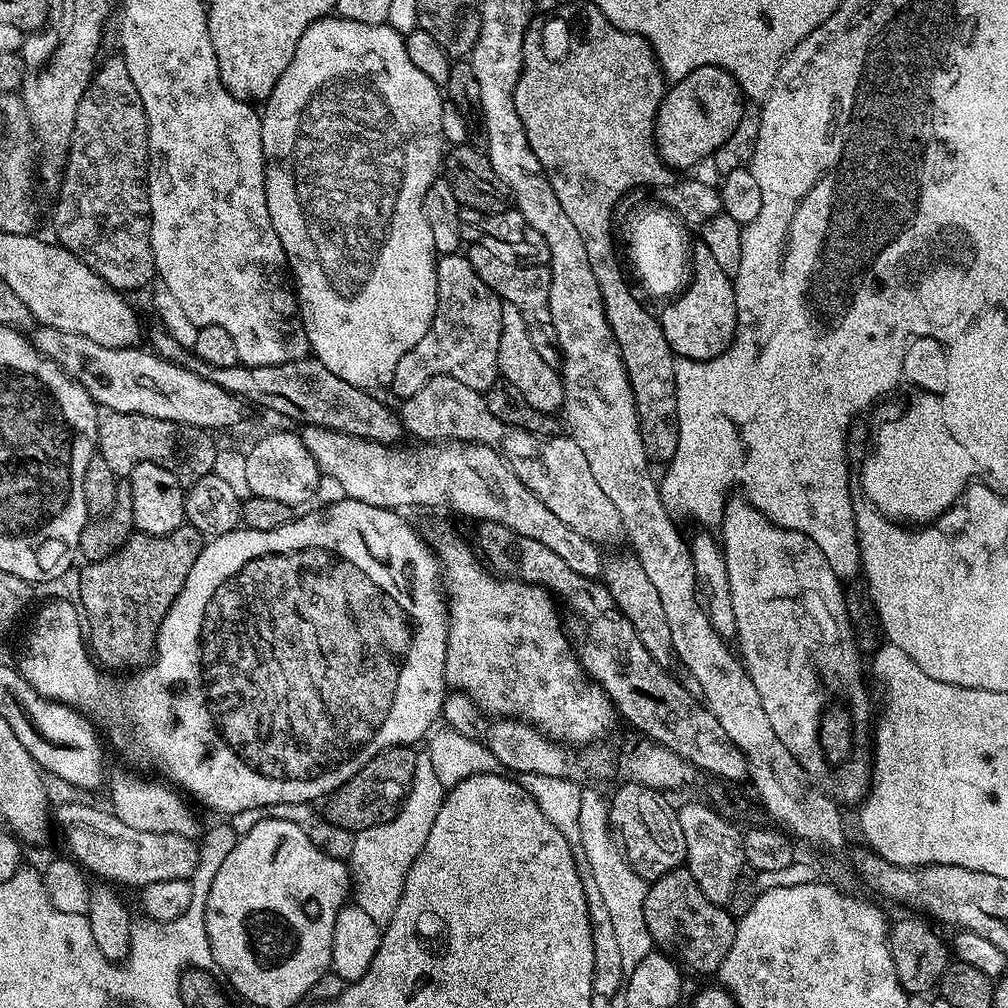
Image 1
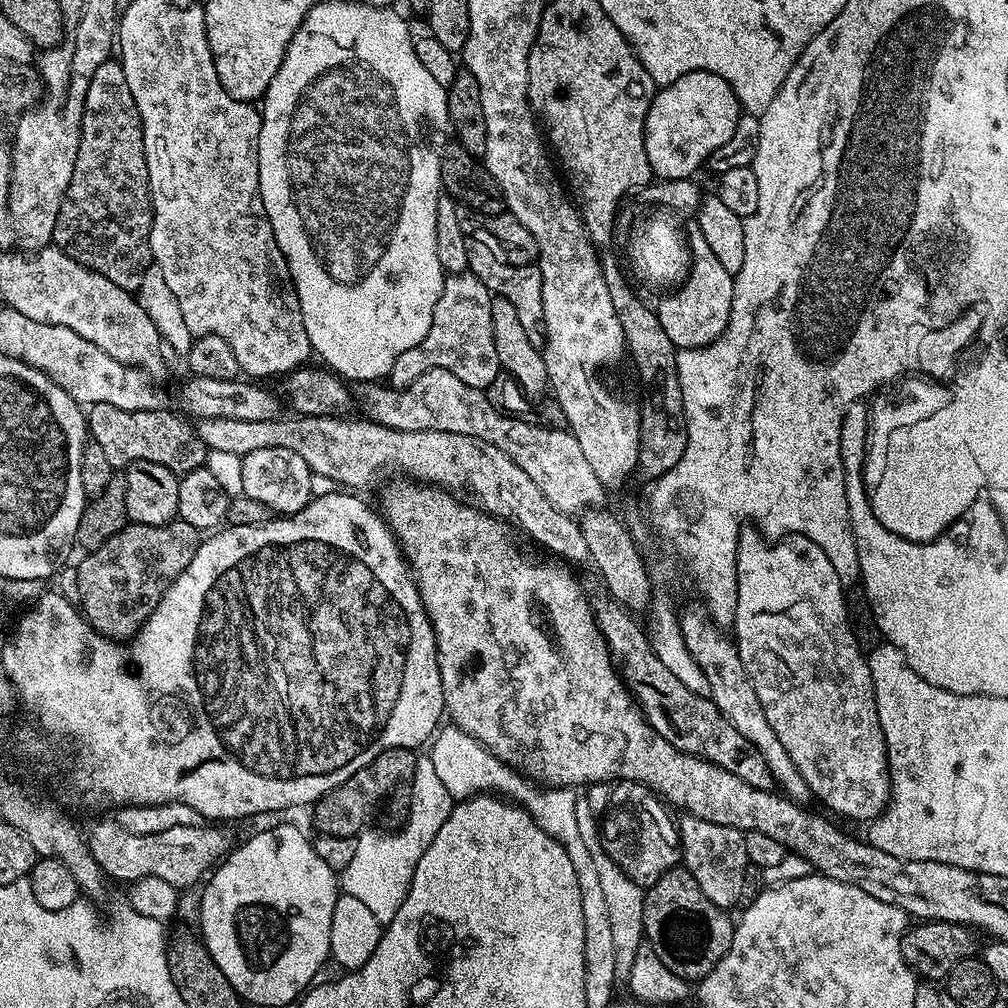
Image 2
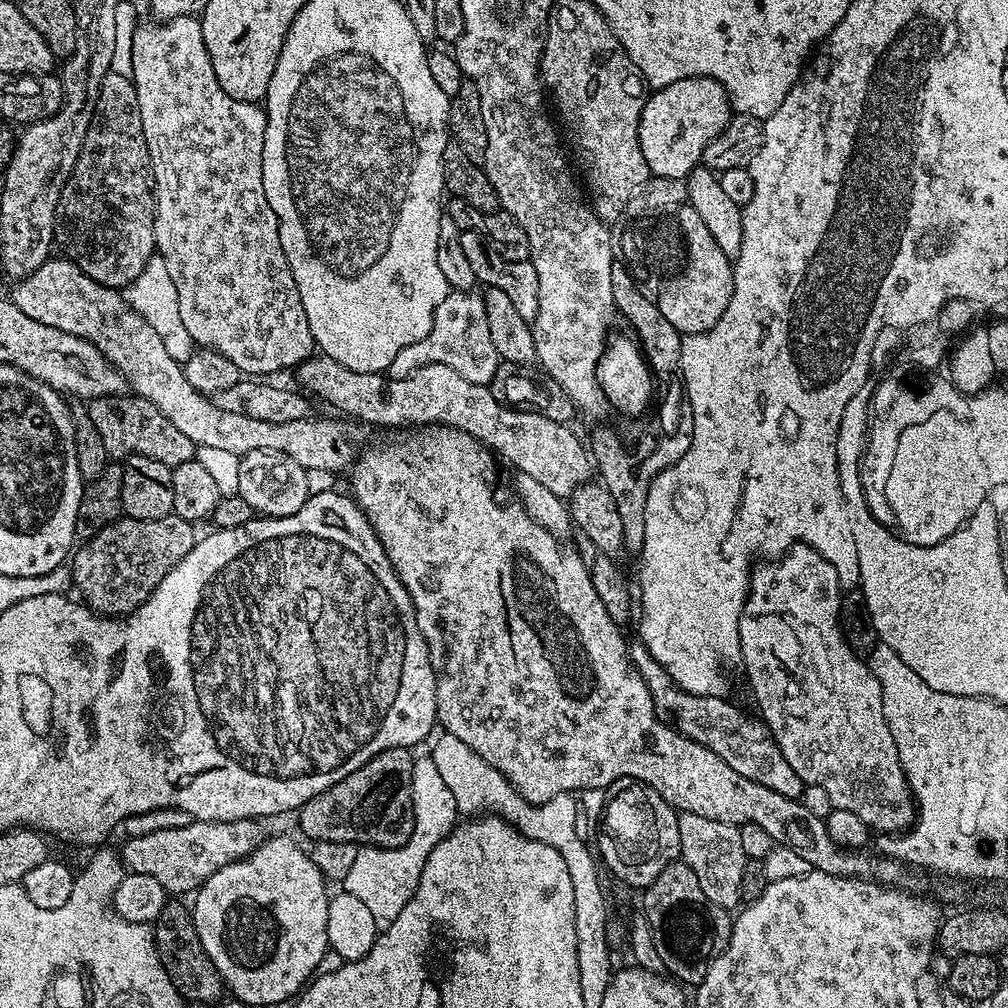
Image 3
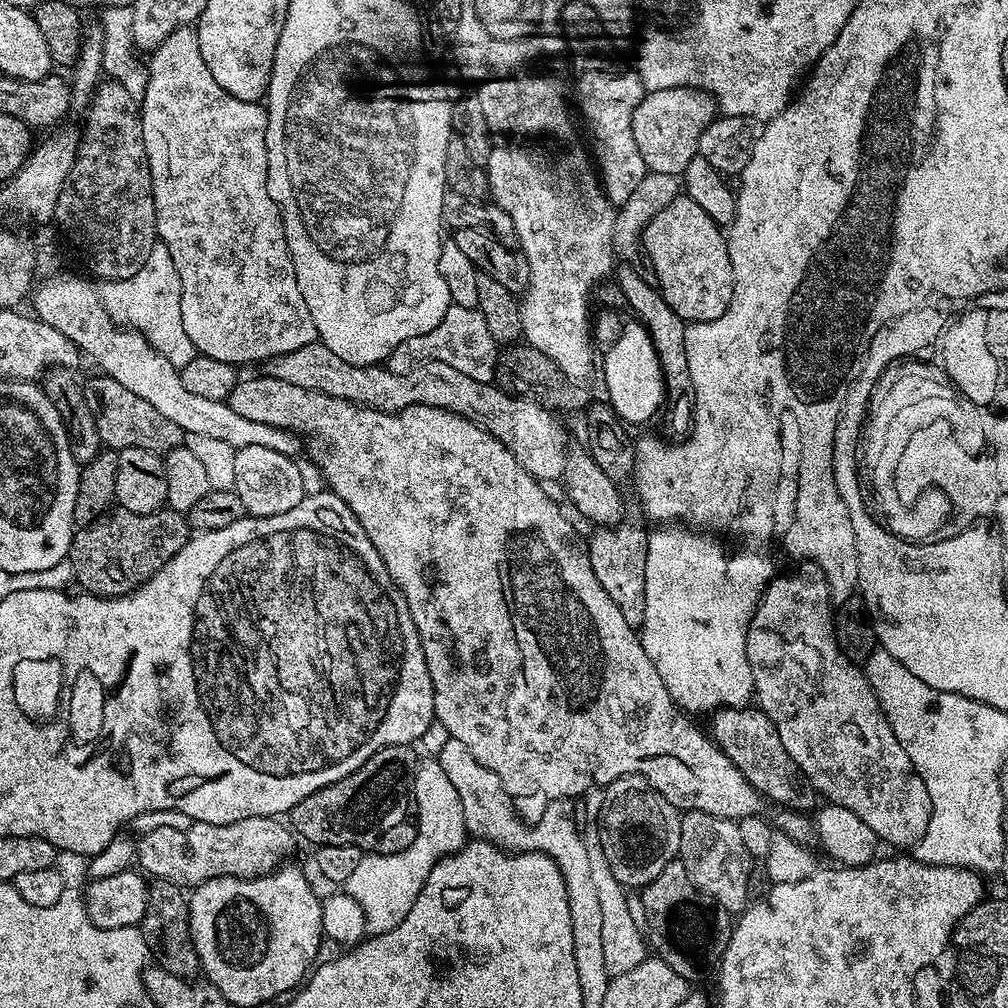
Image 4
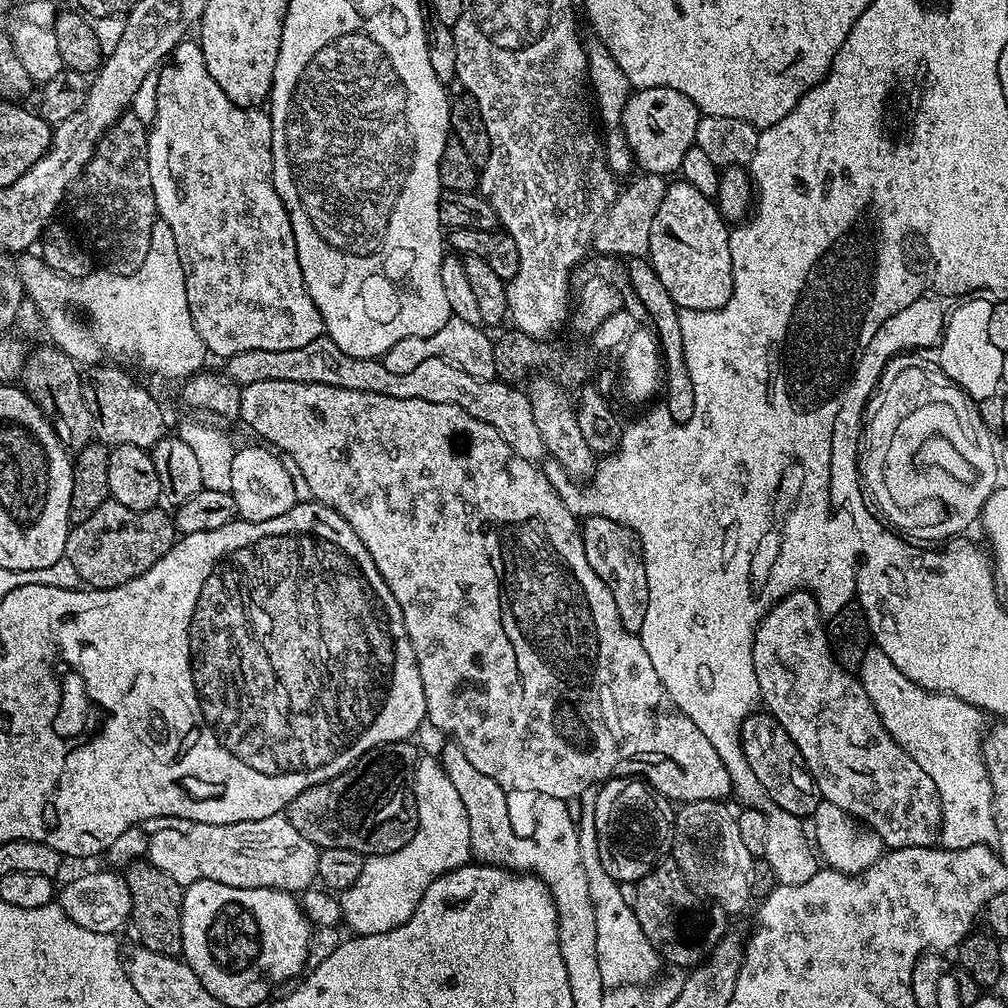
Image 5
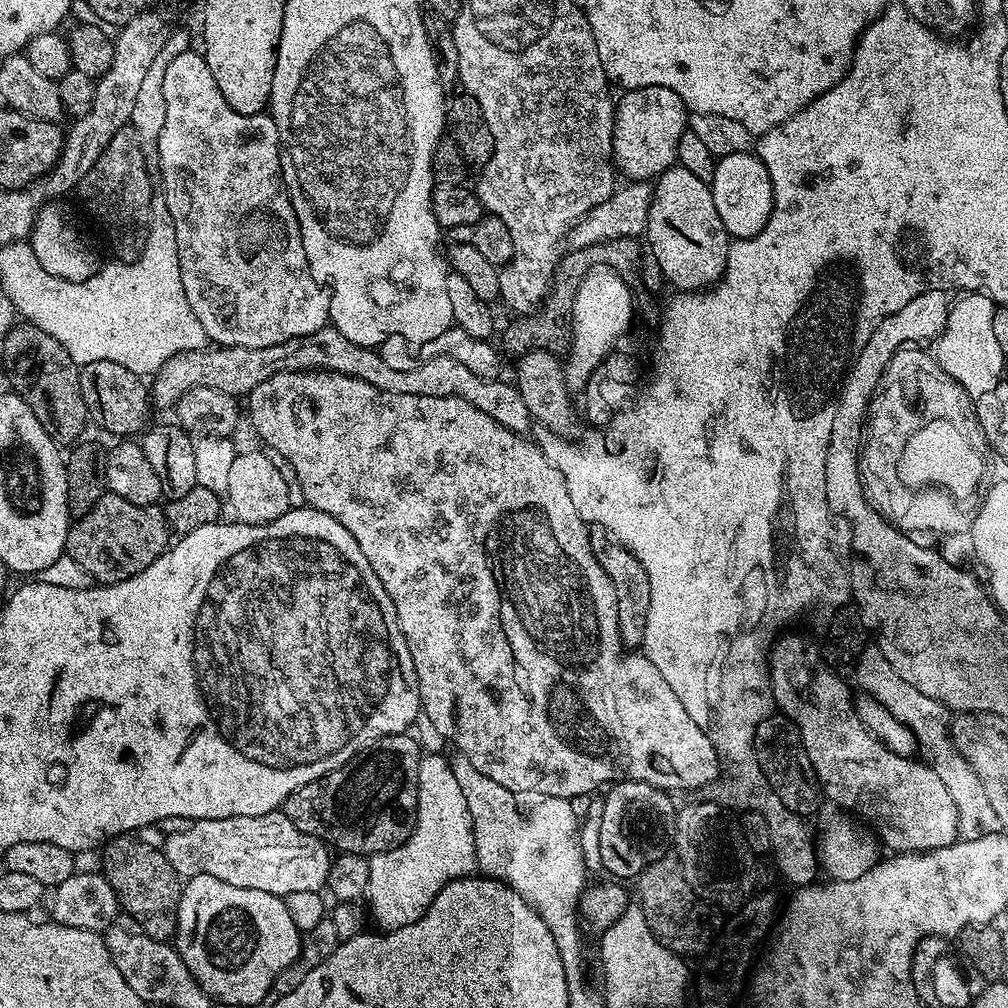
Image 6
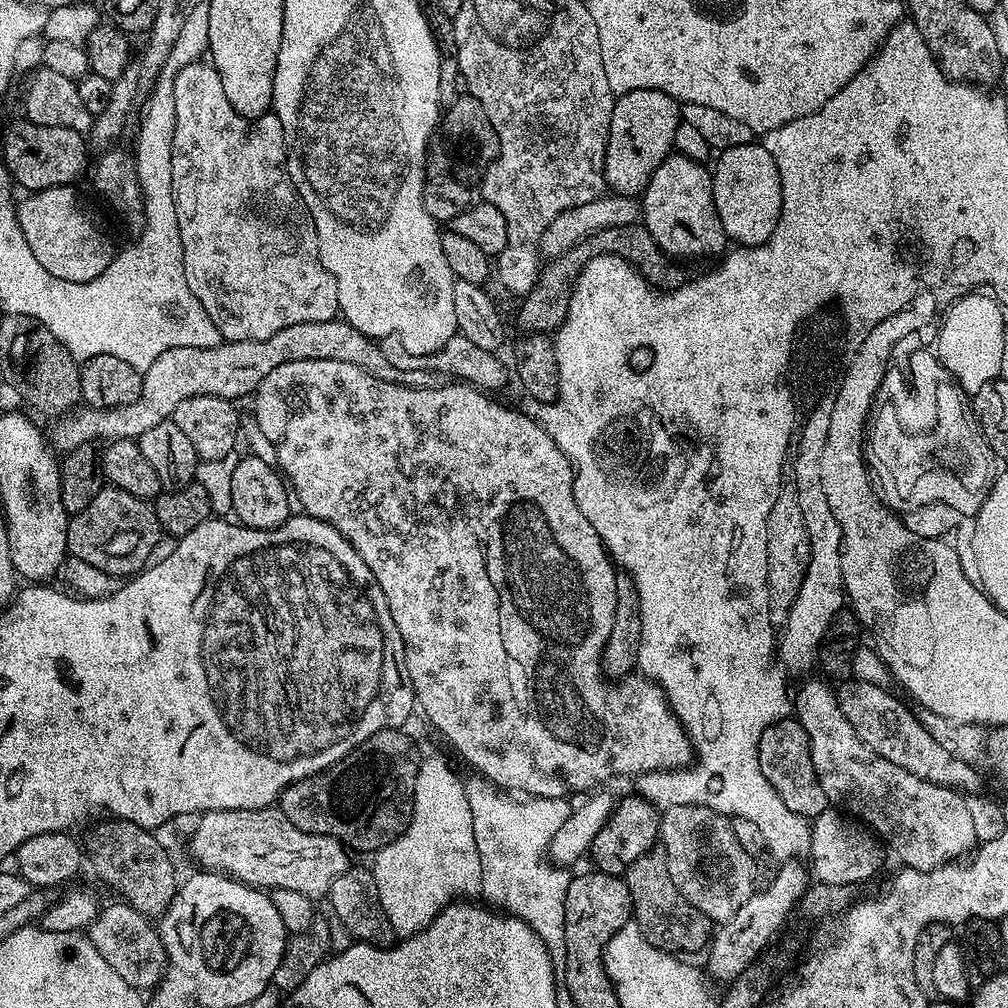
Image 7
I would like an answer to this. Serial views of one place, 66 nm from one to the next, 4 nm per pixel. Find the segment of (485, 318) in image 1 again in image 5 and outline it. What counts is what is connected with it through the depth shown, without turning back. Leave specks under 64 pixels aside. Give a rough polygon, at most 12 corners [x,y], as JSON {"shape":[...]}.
{"shape":[[453,316],[429,336],[399,340],[382,363],[406,374],[441,356],[495,380],[493,337]]}

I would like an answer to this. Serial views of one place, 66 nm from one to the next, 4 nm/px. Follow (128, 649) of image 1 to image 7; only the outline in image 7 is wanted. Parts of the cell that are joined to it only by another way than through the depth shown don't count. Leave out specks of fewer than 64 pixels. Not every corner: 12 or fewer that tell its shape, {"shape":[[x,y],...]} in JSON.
{"shape":[[105,486],[69,519],[67,555],[113,578],[144,571],[155,507]]}

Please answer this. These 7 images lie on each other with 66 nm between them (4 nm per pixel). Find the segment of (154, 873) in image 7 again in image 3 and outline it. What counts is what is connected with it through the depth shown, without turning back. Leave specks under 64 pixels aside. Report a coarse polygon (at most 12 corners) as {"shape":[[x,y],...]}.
{"shape":[[189,905],[154,922],[158,958],[185,1001],[225,995]]}

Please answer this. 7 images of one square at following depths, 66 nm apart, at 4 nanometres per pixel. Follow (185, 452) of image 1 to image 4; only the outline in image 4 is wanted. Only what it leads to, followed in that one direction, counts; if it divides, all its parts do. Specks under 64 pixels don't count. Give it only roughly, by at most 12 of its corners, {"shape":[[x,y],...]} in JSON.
{"shape":[[103,374],[87,381],[101,445],[161,454],[185,433]]}

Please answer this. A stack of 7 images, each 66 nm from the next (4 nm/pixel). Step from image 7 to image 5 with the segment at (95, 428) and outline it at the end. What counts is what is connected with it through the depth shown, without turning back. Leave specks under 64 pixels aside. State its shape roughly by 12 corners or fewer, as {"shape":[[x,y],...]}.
{"shape":[[327,334],[227,357],[227,379],[306,382],[462,406],[515,456],[546,449],[527,391],[441,356],[393,374]]}

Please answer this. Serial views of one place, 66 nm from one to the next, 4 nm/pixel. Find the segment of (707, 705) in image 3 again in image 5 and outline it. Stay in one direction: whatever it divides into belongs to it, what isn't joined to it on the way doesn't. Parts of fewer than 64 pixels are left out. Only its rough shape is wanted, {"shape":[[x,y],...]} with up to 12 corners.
{"shape":[[767,710],[740,727],[754,778],[777,808],[811,817],[822,797]]}

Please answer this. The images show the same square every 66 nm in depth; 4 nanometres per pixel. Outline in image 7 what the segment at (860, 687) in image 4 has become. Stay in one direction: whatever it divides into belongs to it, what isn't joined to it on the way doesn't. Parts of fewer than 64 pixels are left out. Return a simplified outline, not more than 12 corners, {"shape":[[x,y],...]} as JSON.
{"shape":[[833,685],[795,689],[829,805],[921,872],[978,844],[967,799],[886,762]]}

